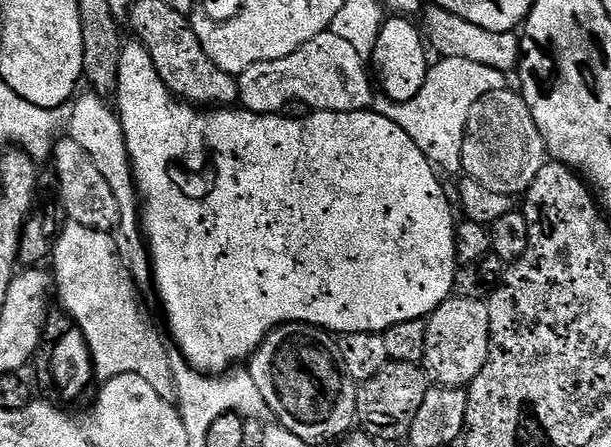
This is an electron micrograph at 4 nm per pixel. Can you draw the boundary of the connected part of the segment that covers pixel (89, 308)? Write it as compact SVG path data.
M67 220L65 222L65 224L63 224L61 226L60 232L58 233L58 235L57 235L55 241L54 241L52 262L53 261L54 261L54 273L52 272L52 277L53 277L53 280L56 282L57 292L58 292L58 289L59 289L60 292L62 292L62 297L63 297L62 305L63 305L63 307L66 308L68 312L70 312L71 319L74 320L76 324L78 324L78 325L75 325L77 332L82 333L84 335L84 339L88 343L88 347L90 348L90 359L91 359L91 361L94 362L93 376L95 378L97 378L97 380L99 382L104 382L104 381L107 381L108 379L112 379L116 375L128 375L129 373L135 373L136 375L140 375L140 379L144 379L146 382L148 382L148 384L151 387L153 387L156 390L156 395L160 395L161 397L163 397L163 399L165 399L165 401L174 401L176 394L175 394L175 391L174 391L174 376L172 375L172 369L170 367L170 359L171 359L171 356L172 356L171 352L166 351L167 342L164 340L164 337L163 337L164 342L162 342L162 337L161 337L160 334L158 334L157 327L154 326L152 322L150 322L149 315L146 314L146 313L142 313L142 305L141 305L140 302L138 302L138 292L140 292L139 286L136 284L133 275L131 275L131 273L129 273L129 271L124 267L124 263L122 262L122 260L120 259L120 255L116 251L116 243L114 242L113 236L111 236L111 234L109 232L107 232L107 230L105 230L105 229L93 229L92 227L84 227L84 223L76 223L75 221Z

